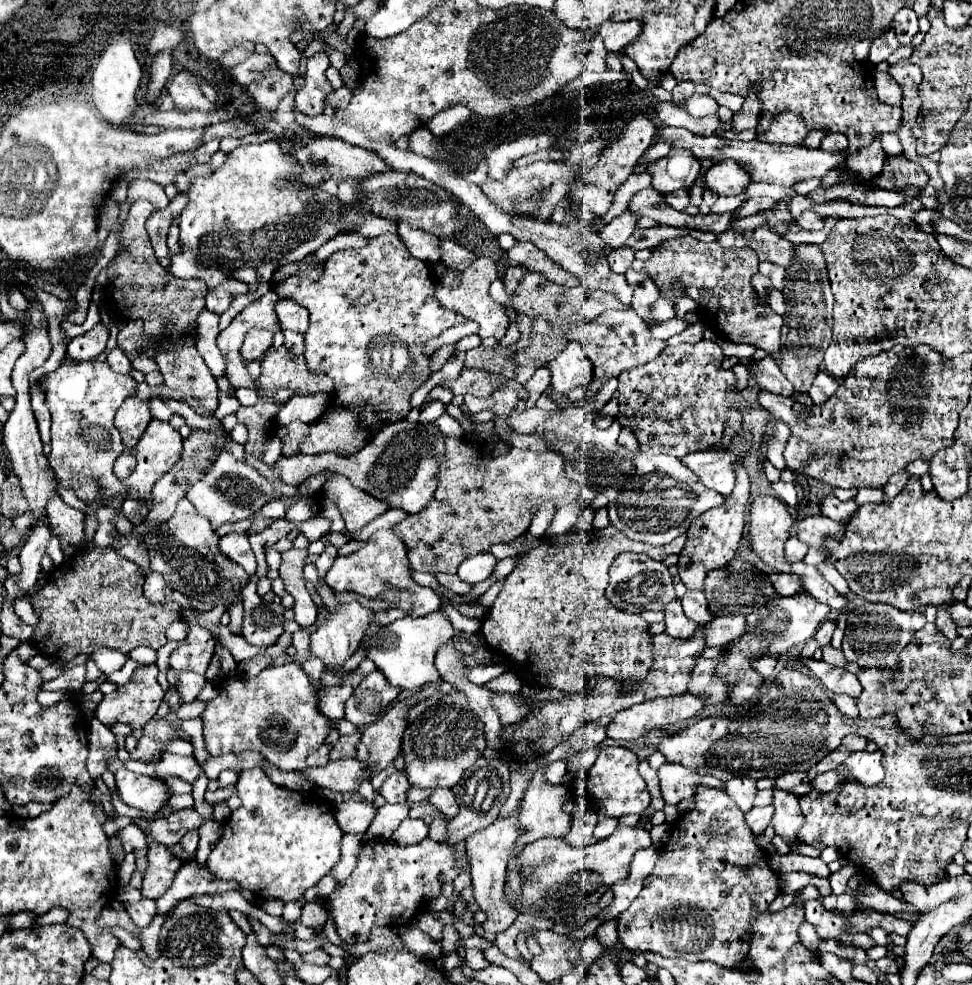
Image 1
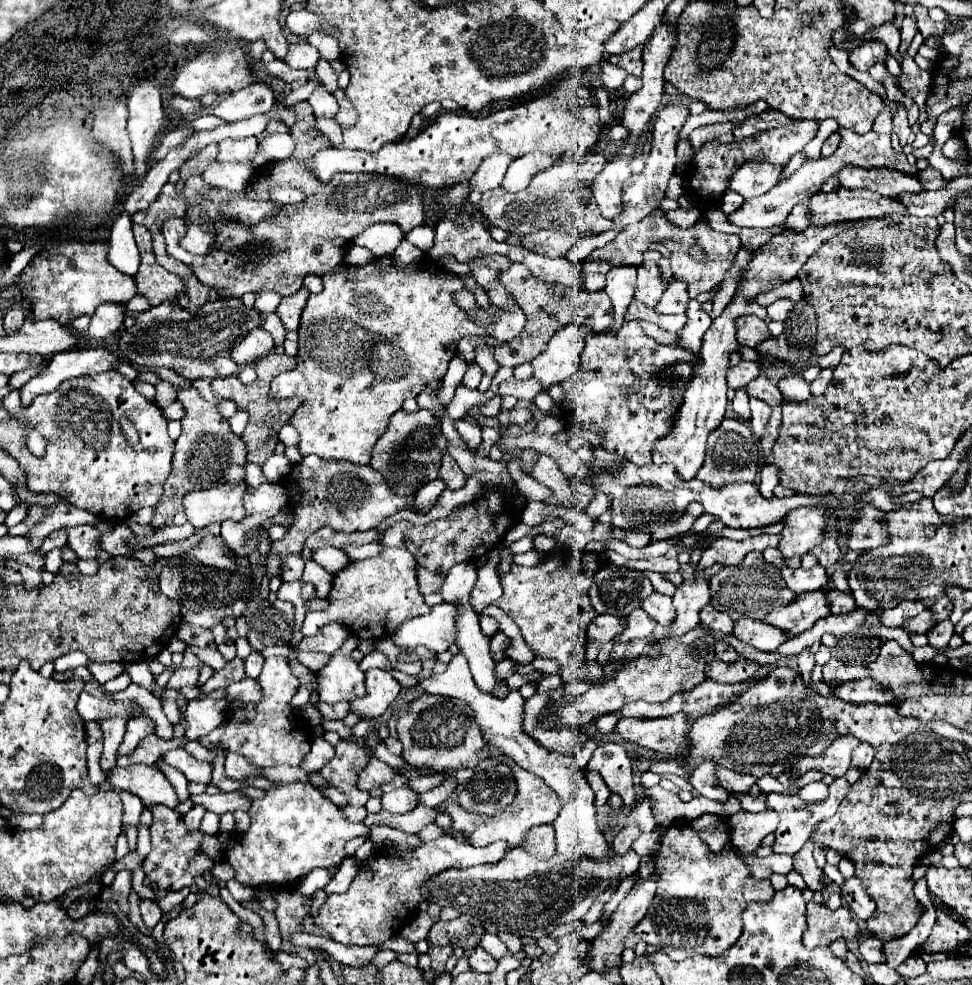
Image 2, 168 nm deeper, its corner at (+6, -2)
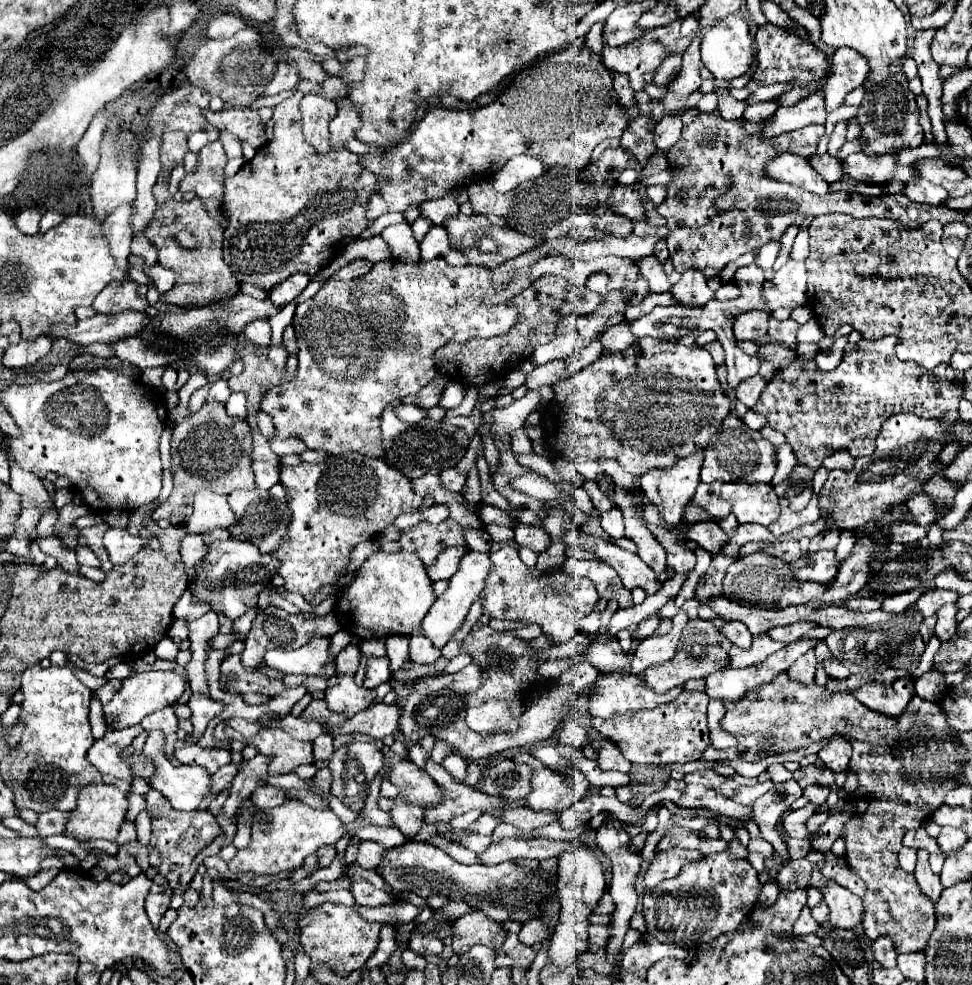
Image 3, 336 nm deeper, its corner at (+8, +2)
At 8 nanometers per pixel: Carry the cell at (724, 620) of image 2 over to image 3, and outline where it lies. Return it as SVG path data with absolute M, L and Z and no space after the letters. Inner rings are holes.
M726 621L720 629L722 635L726 635L734 645L738 647L750 647L752 645L752 633L742 621Z

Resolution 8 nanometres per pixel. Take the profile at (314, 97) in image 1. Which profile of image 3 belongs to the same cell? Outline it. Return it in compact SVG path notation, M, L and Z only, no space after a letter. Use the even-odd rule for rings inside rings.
M304 95L300 103L304 135L316 151L326 151L330 143L328 123L336 117L336 103L320 95Z

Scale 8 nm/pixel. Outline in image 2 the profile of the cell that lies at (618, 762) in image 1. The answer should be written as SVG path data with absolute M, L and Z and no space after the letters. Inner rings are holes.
M600 743L598 749L602 751L594 751L588 769L598 771L610 791L618 793L624 799L626 807L632 807L636 803L636 791L632 783L632 759L618 743Z

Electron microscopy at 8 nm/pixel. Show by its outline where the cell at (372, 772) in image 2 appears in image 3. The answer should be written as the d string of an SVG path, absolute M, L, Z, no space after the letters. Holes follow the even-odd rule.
M396 759L390 767L388 779L400 787L402 795L408 802L417 803L420 807L438 803L442 797L440 787L426 775L426 771L418 769L408 759Z

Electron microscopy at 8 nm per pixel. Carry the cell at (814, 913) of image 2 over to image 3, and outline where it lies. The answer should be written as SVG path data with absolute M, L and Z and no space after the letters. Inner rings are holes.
M804 907L802 913L800 913L800 917L794 923L794 933L796 935L808 935L808 933L816 933L818 929L820 929L820 923L812 917L810 907Z

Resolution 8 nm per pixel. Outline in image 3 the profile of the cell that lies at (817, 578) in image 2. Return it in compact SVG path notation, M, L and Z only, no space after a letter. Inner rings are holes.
M818 551L804 553L798 561L788 565L796 581L814 581L828 583L838 573L838 563L834 559L834 551Z

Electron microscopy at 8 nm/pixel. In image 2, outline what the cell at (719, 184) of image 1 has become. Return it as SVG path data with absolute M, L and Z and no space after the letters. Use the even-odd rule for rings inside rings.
M748 163L738 169L730 177L730 189L738 191L742 197L758 197L768 193L774 185L778 185L786 165L772 165L772 163Z

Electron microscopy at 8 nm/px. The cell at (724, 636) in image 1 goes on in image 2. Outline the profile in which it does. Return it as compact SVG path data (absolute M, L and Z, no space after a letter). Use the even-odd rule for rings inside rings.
M740 617L734 621L734 637L758 647L760 651L776 651L784 641L788 641L786 631L750 617Z

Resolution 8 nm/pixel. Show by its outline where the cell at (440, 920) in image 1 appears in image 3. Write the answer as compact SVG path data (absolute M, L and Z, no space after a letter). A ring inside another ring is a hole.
M468 911L460 919L452 921L452 949L458 955L466 953L476 943L498 949L504 939L502 925L490 921L480 911Z

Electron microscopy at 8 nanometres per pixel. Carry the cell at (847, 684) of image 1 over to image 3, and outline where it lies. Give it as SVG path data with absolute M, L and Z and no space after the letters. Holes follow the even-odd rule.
M900 677L894 683L878 683L878 681L868 681L862 683L858 689L852 691L860 703L866 707L880 711L888 717L898 717L906 709L908 701L914 697L914 681L910 677Z

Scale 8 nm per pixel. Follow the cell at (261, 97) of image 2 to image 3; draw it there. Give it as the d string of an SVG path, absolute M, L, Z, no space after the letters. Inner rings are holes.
M278 63L276 71L274 71L274 75L270 79L270 83L264 85L264 89L260 91L260 95L276 95L280 91L294 89L298 81L300 81L300 77L298 77L296 69L290 63Z

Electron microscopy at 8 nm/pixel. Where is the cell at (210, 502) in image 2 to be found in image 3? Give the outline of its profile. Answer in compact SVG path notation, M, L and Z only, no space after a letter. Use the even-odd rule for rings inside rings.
M198 491L194 495L194 513L186 521L188 533L204 533L212 529L228 529L236 523L236 517L228 505L228 497L212 491Z

